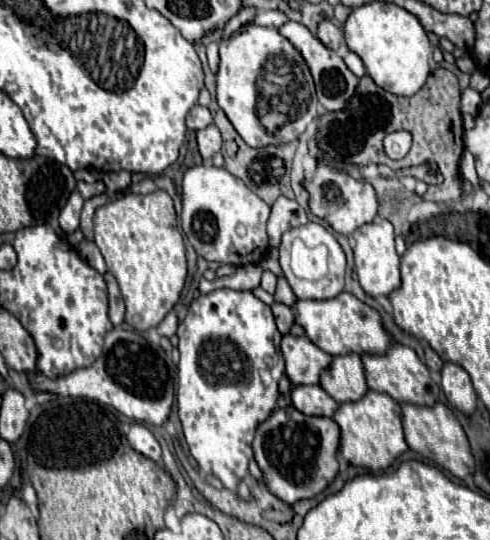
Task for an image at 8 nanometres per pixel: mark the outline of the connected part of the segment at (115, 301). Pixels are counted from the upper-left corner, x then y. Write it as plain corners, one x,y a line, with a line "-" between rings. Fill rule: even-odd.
109,271
103,275
103,279
107,283
107,293
109,293
109,319
113,321
113,325
121,325
123,323
123,315
125,315
125,303
121,299
117,281
115,281
115,277

